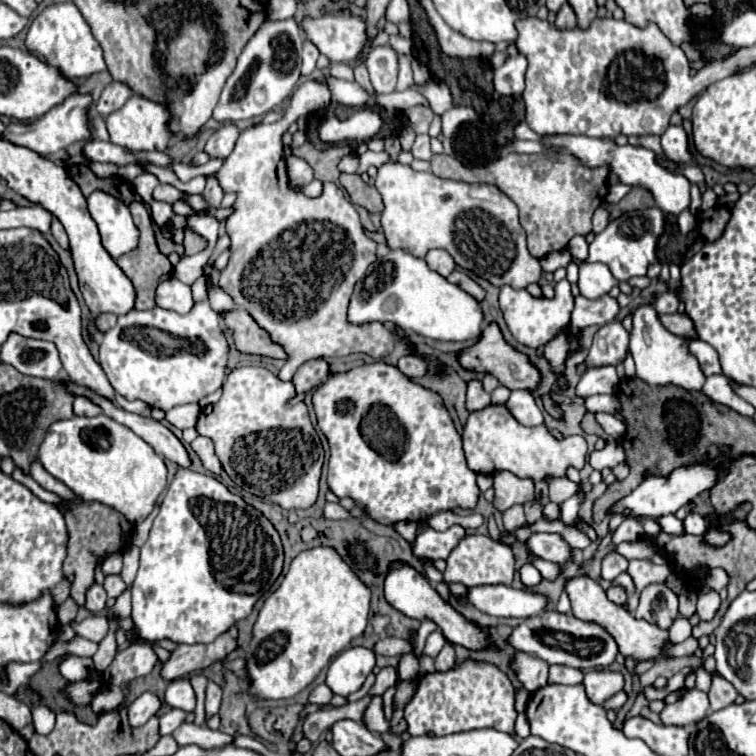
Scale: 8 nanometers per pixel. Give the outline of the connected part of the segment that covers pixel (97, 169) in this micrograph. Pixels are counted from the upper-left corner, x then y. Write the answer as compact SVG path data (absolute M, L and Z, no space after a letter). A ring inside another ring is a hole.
M95 162L95 164L91 164L91 170L93 170L93 172L95 172L99 178L113 178L113 176L117 176L117 170L119 170L119 166Z

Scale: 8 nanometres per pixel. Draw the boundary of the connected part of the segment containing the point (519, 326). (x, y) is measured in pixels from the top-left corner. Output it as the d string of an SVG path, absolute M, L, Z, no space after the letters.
M561 280L555 284L555 298L553 300L539 300L533 298L525 290L515 290L511 286L503 286L499 294L499 306L503 310L505 322L513 336L523 342L525 346L545 346L559 330L563 330L569 324L569 314L573 310L573 294L569 290L569 282Z

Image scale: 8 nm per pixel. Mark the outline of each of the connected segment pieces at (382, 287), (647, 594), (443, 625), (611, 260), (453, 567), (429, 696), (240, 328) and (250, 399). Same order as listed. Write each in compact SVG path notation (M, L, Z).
M391 250L385 258L373 262L365 276L355 284L355 292L349 304L349 322L391 322L403 328L407 334L417 332L433 340L465 342L477 340L483 330L485 312L481 302L471 294L465 294L457 284L429 270L425 260L413 258L407 250Z
M649 584L639 594L639 606L635 610L635 616L639 620L647 620L649 624L667 630L679 614L677 604L677 594L669 590L665 584Z
M393 562L393 566L389 566L389 574L385 578L385 598L393 608L397 608L399 612L403 612L409 618L433 620L451 644L459 644L467 650L491 650L491 648L495 648L491 642L491 636L487 634L487 630L483 626L467 620L461 612L457 612L447 600L443 600L437 594L437 590L427 582L427 578L423 574L419 574L407 562Z
M647 208L647 210L633 210L629 214L621 214L621 218L615 218L609 222L609 226L595 234L593 242L589 244L589 256L587 264L601 262L609 266L611 274L623 282L629 280L631 276L645 276L647 266L655 262L655 246L657 246L657 236L663 232L665 218L661 210L657 208Z
M467 534L465 538L461 538L461 542L449 554L447 570L443 572L443 578L449 584L459 582L463 586L479 586L479 584L505 584L505 586L511 586L513 576L515 576L513 550L509 546L503 546L501 542L495 542L489 536L481 536L481 534Z
M463 660L447 672L423 674L415 680L417 688L413 698L405 704L407 734L435 734L447 736L455 732L467 732L477 728L495 728L507 734L515 734L515 688L507 674L489 662Z
M239 308L229 314L223 314L223 320L229 328L233 328L235 346L239 352L259 354L259 356L269 356L269 358L287 358L285 350L281 350L281 346L277 346L269 338L267 330L261 330L261 326L253 322L253 316L247 310Z
M243 366L231 370L223 382L223 396L217 404L199 414L197 434L209 436L215 444L215 454L219 456L223 470L229 478L245 492L259 496L263 500L275 502L285 510L311 508L319 494L319 478L323 468L323 446L309 420L307 406L303 402L293 404L295 388L291 382L279 380L271 370L263 366Z

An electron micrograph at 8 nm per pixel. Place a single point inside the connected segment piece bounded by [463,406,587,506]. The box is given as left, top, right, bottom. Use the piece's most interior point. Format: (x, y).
(493, 440)

